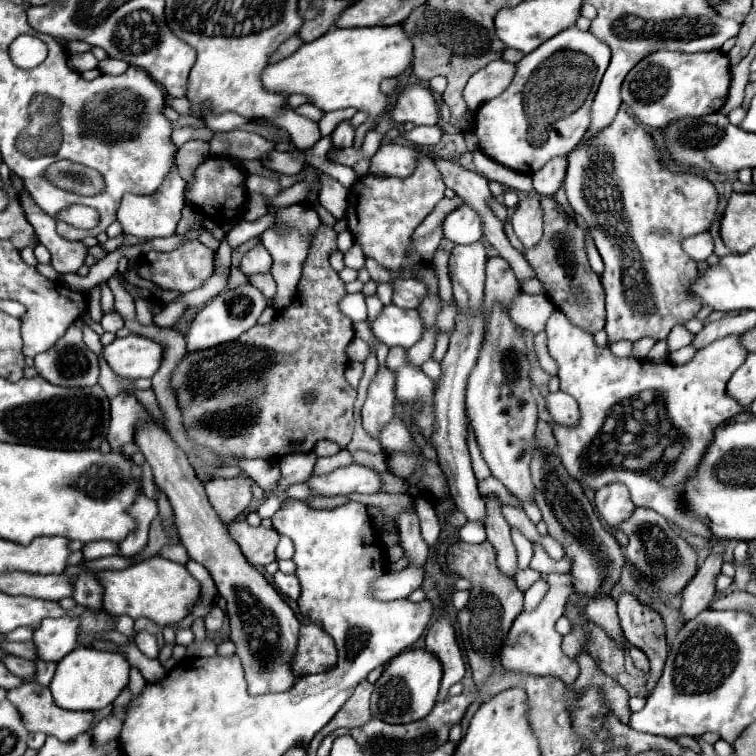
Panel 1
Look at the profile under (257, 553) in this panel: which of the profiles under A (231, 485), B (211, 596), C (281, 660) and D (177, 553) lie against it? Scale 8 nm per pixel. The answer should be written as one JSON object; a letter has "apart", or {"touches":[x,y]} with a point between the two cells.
{"A":{"touches":[235,519]},"B":"apart","C":{"touches":[239,547]},"D":"apart"}

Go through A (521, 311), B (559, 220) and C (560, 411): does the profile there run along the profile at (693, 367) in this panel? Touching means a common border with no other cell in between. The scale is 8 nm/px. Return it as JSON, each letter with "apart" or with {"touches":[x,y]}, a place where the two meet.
{"A":{"touches":[547,319]},"B":{"touches":[574,323]},"C":{"touches":[578,409]}}

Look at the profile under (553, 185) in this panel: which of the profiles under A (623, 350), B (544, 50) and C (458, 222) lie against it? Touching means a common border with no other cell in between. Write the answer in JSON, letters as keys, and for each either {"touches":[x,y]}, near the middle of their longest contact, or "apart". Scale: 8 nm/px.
{"A":"apart","B":{"touches":[547,163]},"C":"apart"}

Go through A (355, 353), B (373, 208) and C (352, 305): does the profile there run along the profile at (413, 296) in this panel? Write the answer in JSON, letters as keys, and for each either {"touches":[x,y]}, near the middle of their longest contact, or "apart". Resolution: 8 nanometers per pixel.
{"A":"apart","B":{"touches":[425,289]},"C":"apart"}

